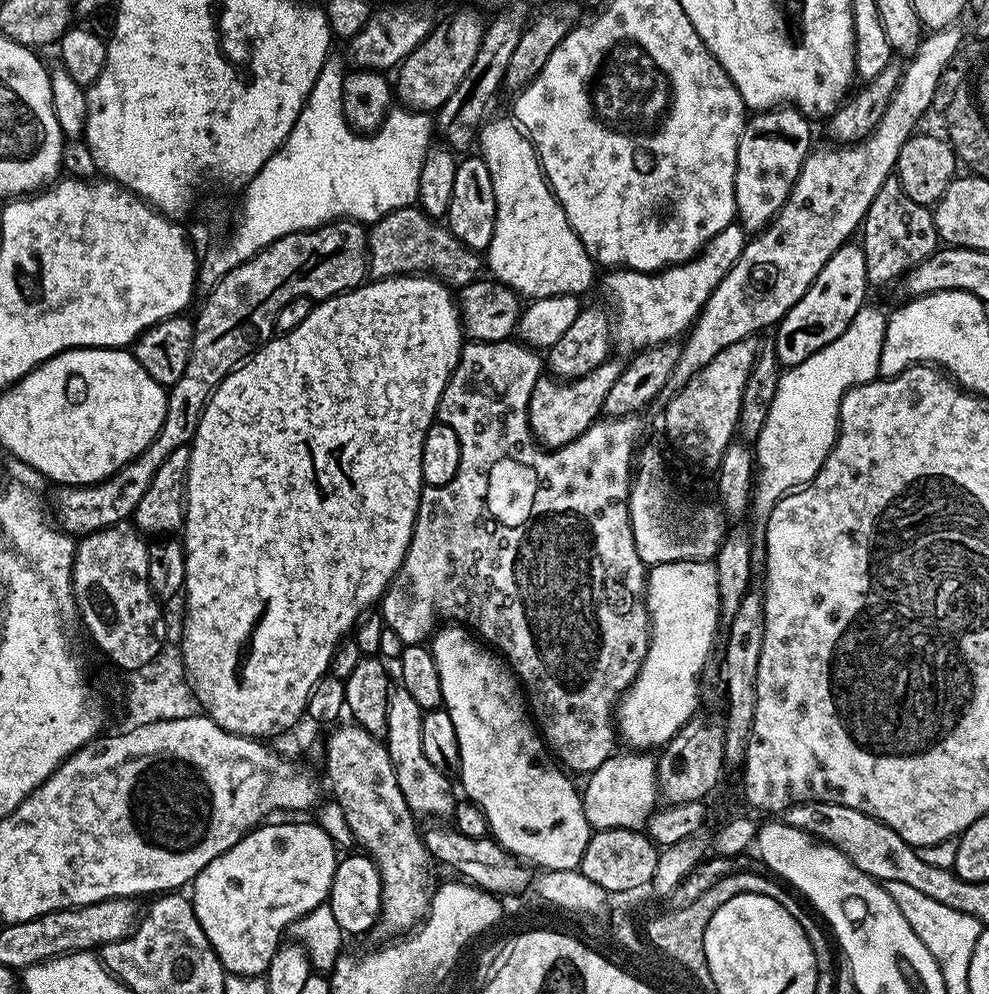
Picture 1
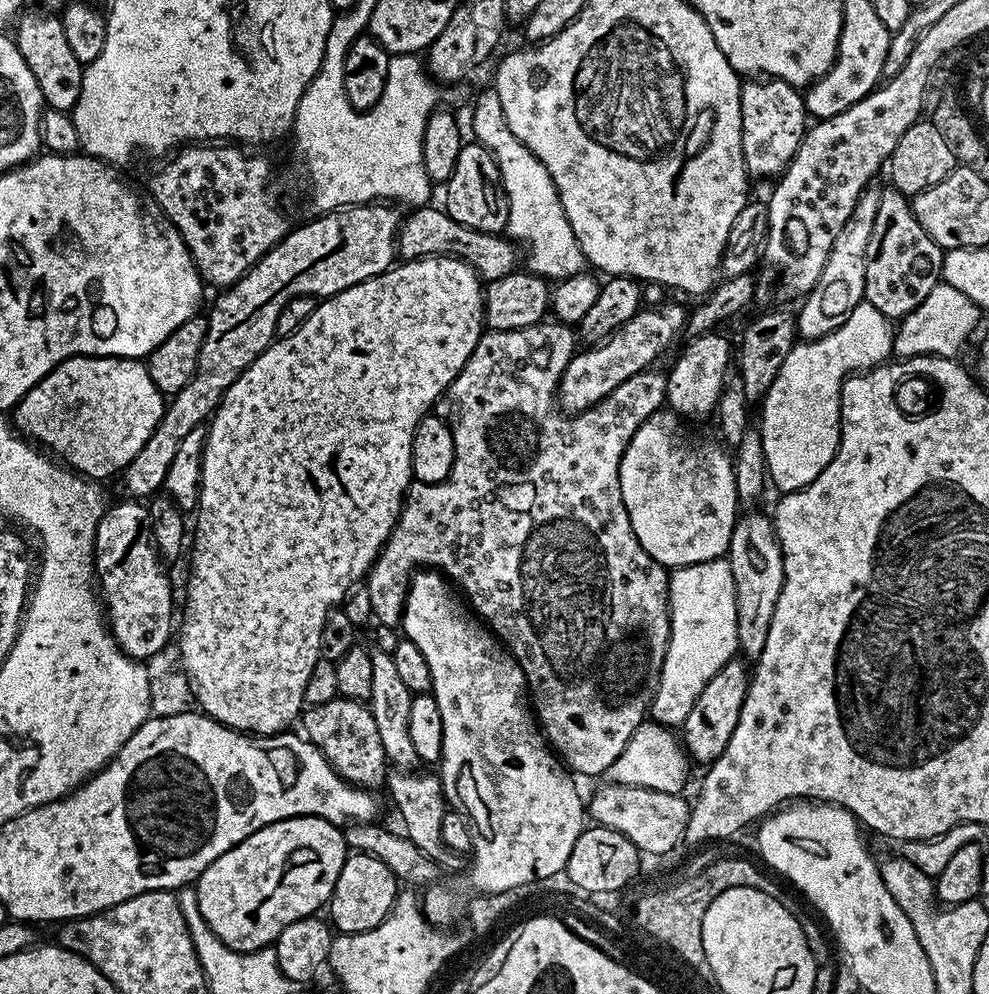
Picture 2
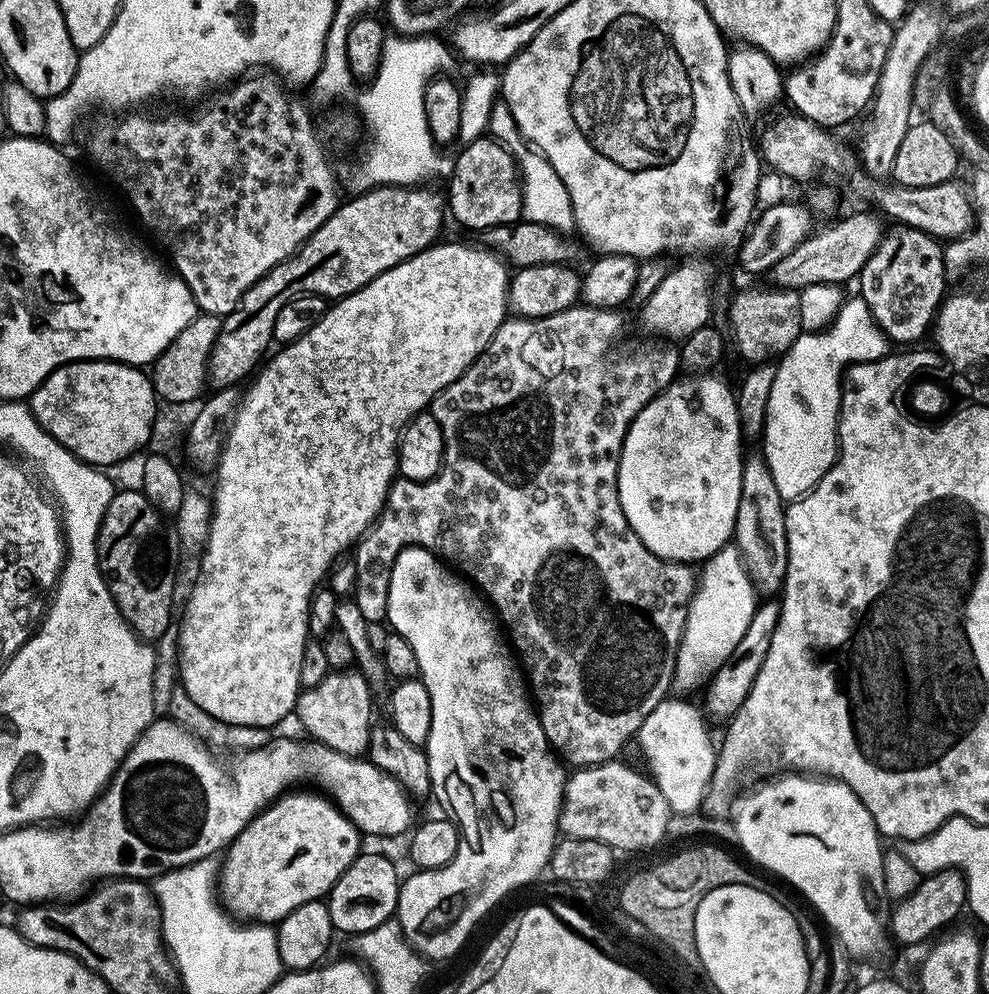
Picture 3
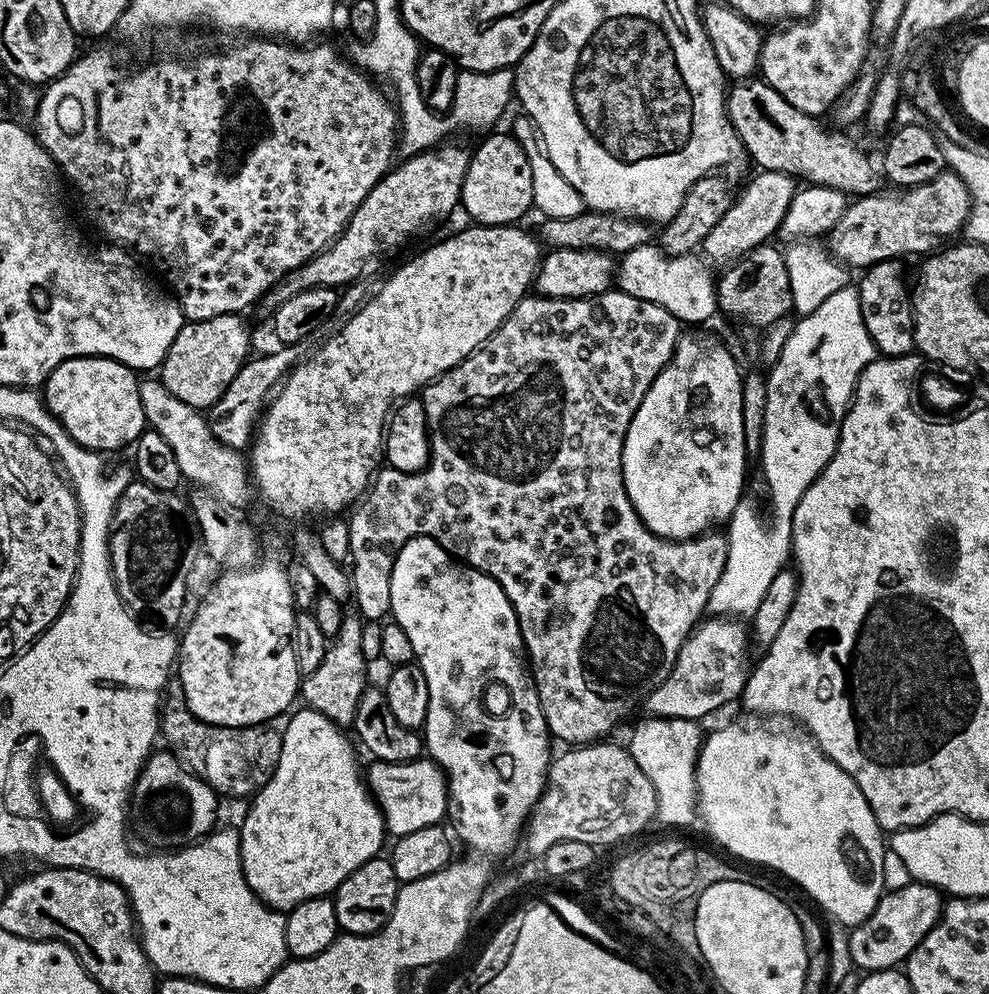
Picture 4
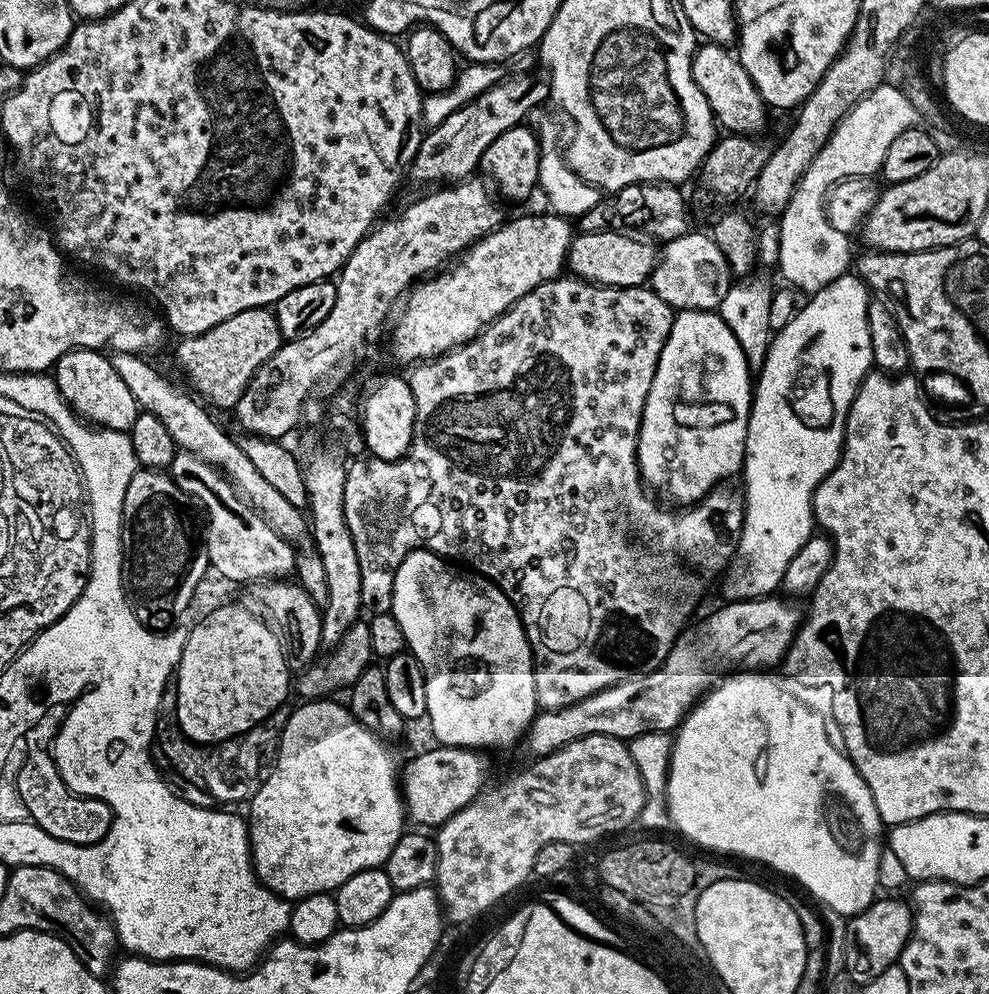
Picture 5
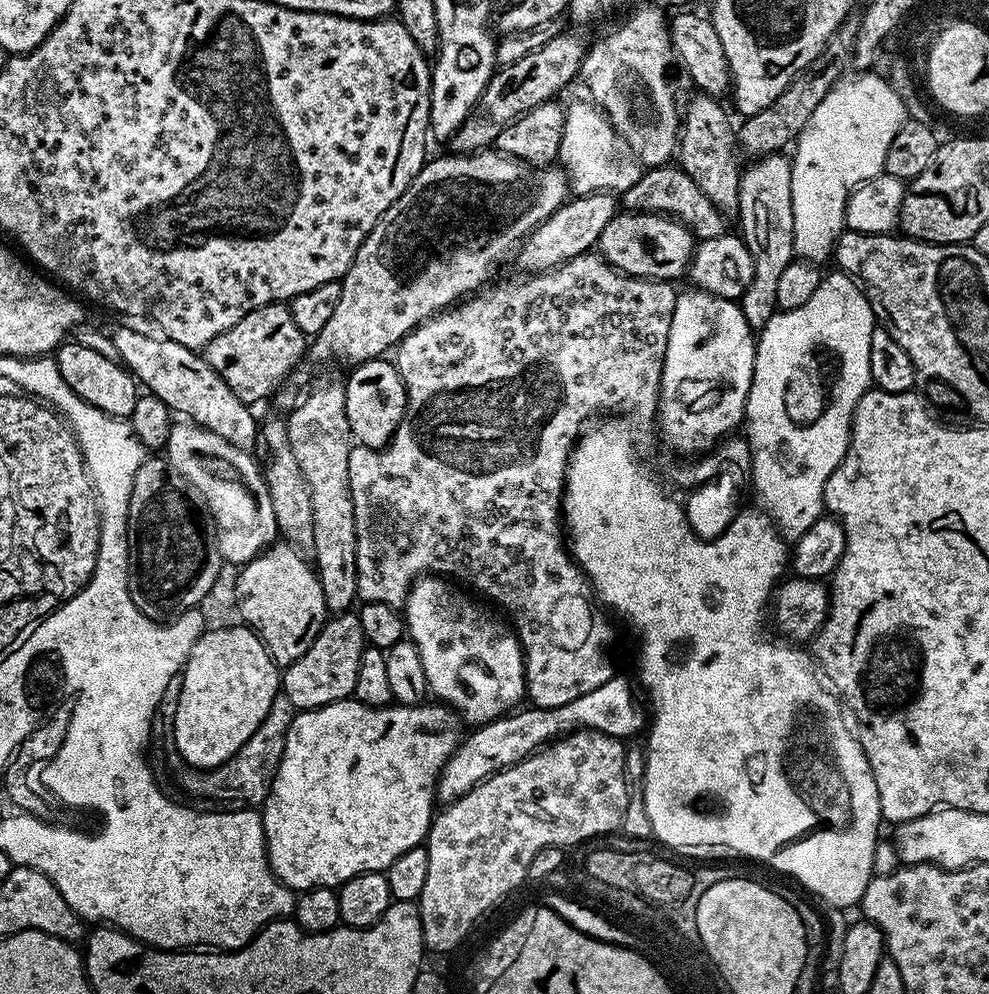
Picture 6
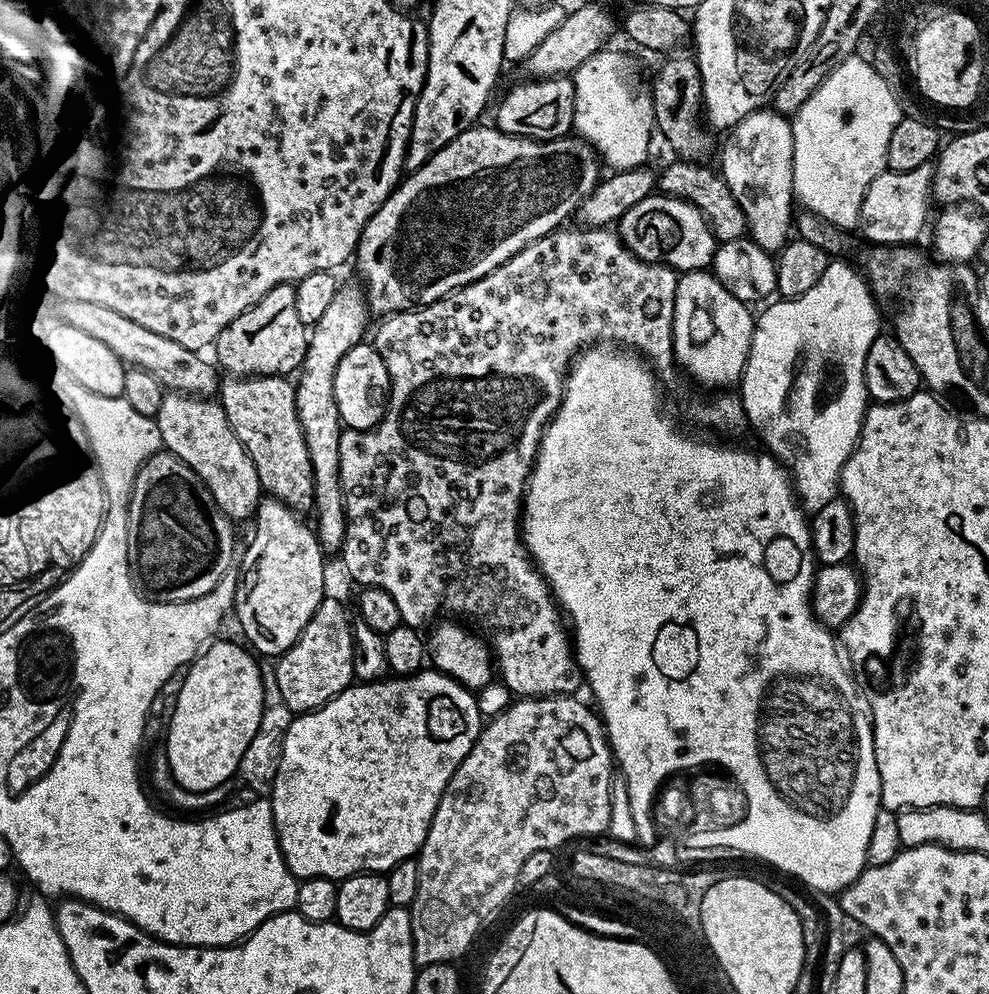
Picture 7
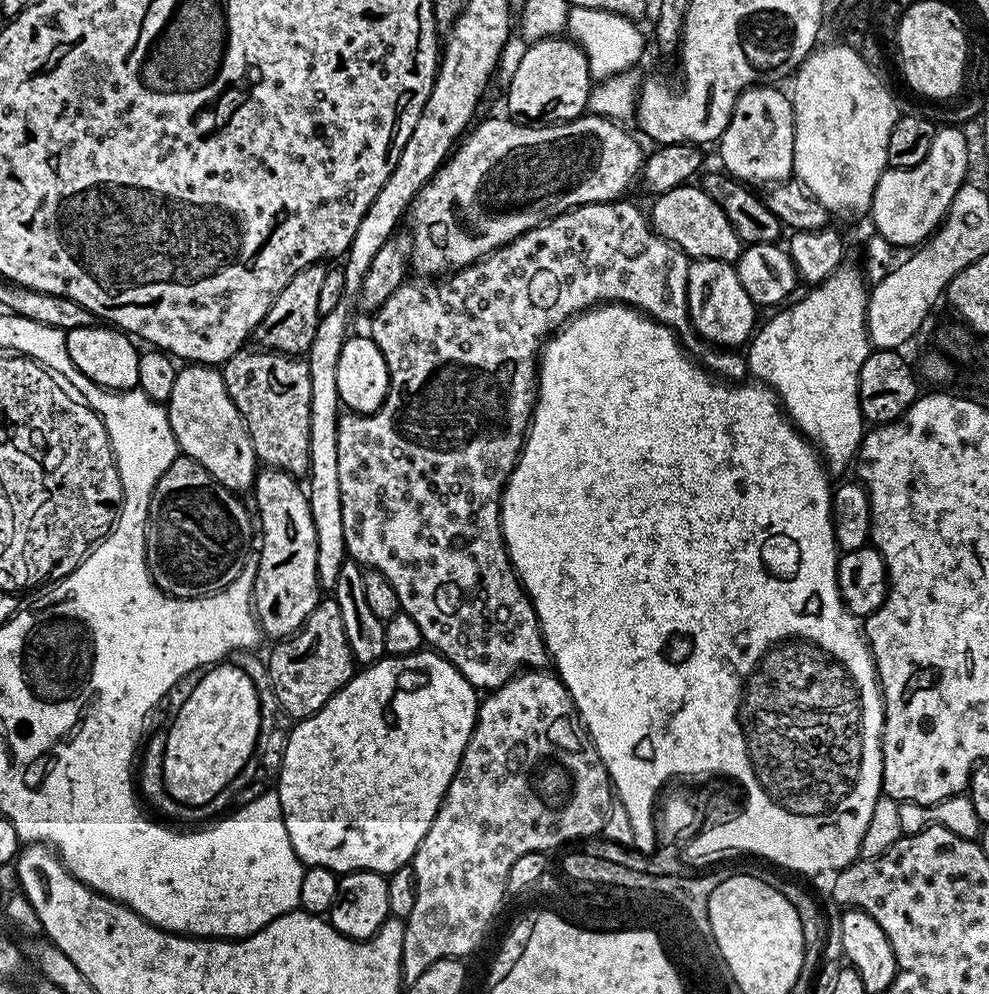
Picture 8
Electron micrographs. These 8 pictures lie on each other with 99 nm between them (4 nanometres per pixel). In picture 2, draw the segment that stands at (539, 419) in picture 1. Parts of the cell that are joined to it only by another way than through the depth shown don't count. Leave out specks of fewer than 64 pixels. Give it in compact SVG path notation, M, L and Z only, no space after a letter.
M661 303L648 306L634 314L630 322L617 328L607 340L577 351L566 366L560 379L558 403L565 413L575 414L593 408L605 400L622 382L634 378L634 374L649 371L652 362L685 331L686 308L680 304Z

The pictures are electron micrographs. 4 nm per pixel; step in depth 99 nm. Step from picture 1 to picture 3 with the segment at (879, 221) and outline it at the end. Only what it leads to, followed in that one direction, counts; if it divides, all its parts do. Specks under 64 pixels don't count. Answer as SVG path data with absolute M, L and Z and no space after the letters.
M893 223L883 233L875 250L870 254L869 260L858 275L859 296L866 302L874 322L889 341L896 346L912 346L924 336L924 327L933 323L937 308L940 307L941 300L946 295L944 289L944 276L946 269L944 266L944 250L941 241L936 237L926 234L917 228L911 228L905 224Z

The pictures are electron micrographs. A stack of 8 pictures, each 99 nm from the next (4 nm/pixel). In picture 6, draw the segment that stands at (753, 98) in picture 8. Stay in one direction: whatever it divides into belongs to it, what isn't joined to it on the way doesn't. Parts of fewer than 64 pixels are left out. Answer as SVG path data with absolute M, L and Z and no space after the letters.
M773 154L759 157L740 174L739 235L750 250L754 264L752 281L746 286L738 303L749 327L759 330L770 322L777 311L776 291L782 270L792 263L792 199L790 198L790 174L792 166L787 155Z

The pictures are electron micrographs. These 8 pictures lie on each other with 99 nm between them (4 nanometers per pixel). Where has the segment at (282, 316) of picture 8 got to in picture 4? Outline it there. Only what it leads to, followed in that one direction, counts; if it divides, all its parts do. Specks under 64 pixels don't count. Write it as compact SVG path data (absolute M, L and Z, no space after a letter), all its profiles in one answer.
M222 314L218 318L189 320L178 330L178 338L170 342L158 369L158 379L166 390L197 410L207 410L222 398L226 386L234 382L234 374L249 359L248 328L240 314Z

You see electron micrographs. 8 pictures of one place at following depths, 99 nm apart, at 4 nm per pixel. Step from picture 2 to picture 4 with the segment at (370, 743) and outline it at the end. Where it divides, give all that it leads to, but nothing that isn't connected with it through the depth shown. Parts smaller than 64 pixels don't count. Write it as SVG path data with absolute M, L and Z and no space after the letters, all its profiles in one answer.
M345 615L342 630L338 630L338 634L331 637L318 670L314 670L314 674L304 676L300 685L299 695L302 700L304 696L303 703L309 708L326 714L326 718L330 718L330 722L341 726L351 725L364 689L370 684L370 680L364 677L370 668L369 661L364 659L362 652L364 626L365 621L359 615Z

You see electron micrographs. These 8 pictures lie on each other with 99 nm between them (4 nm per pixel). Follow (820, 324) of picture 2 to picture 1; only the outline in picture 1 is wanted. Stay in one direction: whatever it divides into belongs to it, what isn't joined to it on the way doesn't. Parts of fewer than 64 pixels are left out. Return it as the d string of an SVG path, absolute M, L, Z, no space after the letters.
M854 242L844 244L819 271L818 277L807 288L806 294L790 308L775 327L776 336L772 338L772 343L781 367L792 368L806 361L822 346L829 345L840 337L858 310L865 305L864 298L869 288L863 247Z

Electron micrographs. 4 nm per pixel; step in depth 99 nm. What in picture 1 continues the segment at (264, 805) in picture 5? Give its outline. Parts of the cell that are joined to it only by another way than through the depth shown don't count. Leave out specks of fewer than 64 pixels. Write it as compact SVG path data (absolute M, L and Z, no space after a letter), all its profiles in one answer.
M310 822L310 824L267 824L268 823L265 823L263 826L253 828L252 831L249 832L247 836L243 836L233 848L226 850L218 858L214 858L214 862L207 864L206 867L197 874L195 880L193 880L190 885L190 899L192 901L194 914L206 934L210 946L218 954L225 973L231 974L232 976L263 977L265 973L267 973L268 967L270 966L270 958L274 958L274 954L280 948L293 922L327 901L328 891L332 885L332 879L334 878L334 870L338 863L338 855L336 856L338 845L323 832L316 822Z

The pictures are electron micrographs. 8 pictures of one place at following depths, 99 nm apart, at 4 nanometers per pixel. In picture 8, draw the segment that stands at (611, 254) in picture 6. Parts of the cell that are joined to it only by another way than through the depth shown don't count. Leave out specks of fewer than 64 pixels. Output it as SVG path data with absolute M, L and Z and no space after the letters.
M692 182L683 184L669 192L659 193L653 199L656 200L650 211L653 232L692 260L721 260L735 265L742 251L740 235L734 230L730 218L722 214L722 206L718 206L703 187L696 185L695 188L694 185Z

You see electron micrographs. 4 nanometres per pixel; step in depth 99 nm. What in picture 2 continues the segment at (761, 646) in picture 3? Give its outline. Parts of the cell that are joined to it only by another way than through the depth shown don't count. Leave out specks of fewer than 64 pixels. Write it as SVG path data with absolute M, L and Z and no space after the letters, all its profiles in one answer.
M733 658L718 670L718 674L714 674L714 678L710 678L710 682L706 682L706 686L702 686L702 694L698 694L682 725L682 744L693 761L701 760L704 766L708 766L720 757L722 750L726 750L726 742L730 742L730 734L734 734L734 726L738 726L749 679L749 665L743 659Z

